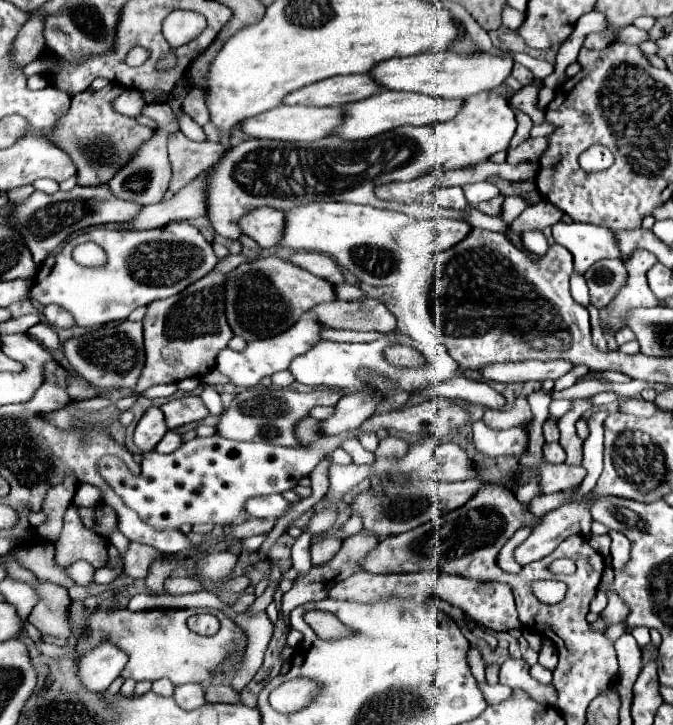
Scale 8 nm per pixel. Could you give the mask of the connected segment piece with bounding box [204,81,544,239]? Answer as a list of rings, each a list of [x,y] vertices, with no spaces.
[[[540,81],[522,87],[510,99],[510,103],[506,97],[498,95],[496,91],[482,91],[478,95],[468,97],[462,109],[458,111],[458,115],[450,121],[422,125],[422,127],[406,125],[362,143],[344,143],[342,139],[328,139],[328,137],[320,141],[312,141],[312,143],[274,143],[266,139],[242,141],[240,145],[228,149],[204,175],[206,177],[206,217],[210,219],[216,233],[228,239],[238,239],[236,221],[248,211],[262,205],[270,205],[280,211],[286,211],[290,207],[310,203],[310,201],[346,201],[346,203],[366,203],[366,205],[380,207],[380,201],[372,193],[376,185],[382,185],[388,181],[410,181],[432,169],[444,169],[444,171],[460,169],[472,163],[482,163],[496,151],[508,151],[510,139],[516,131],[516,119],[514,119],[512,107],[518,107],[524,113],[528,113],[534,125],[540,125],[544,121],[542,111],[536,109],[540,87],[542,87]]]

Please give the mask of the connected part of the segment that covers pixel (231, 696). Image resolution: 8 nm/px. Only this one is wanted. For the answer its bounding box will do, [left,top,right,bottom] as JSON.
[206,685,240,703]

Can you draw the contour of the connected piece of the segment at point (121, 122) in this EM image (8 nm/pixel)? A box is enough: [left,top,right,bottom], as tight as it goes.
[46,82,154,187]

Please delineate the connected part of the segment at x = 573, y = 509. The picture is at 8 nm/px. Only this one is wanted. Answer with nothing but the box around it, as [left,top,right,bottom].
[514,503,592,565]

